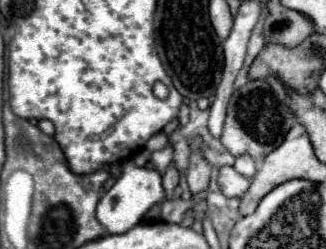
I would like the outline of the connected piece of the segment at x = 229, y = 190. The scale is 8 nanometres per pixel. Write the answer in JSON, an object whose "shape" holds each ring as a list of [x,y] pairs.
{"shape":[[[229,165],[219,167],[219,179],[217,179],[217,183],[219,183],[219,189],[223,191],[225,197],[241,197],[249,189],[249,185],[251,185],[251,181],[247,177],[237,173]]]}

